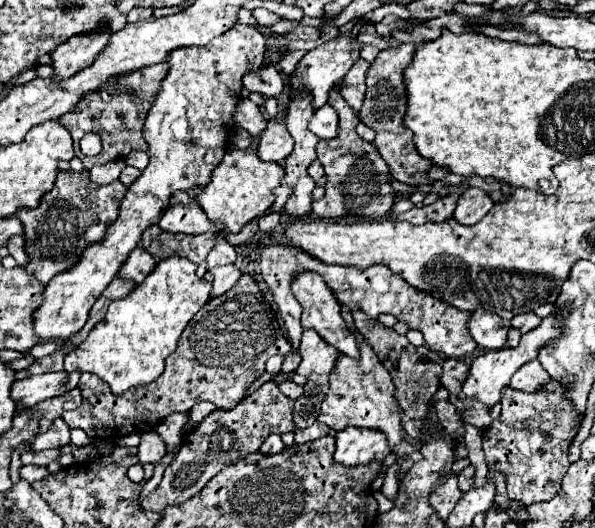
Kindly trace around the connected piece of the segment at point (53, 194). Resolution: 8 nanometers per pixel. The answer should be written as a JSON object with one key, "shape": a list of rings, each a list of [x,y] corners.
{"shape":[[[60,171],[54,187],[42,195],[42,201],[36,209],[20,209],[16,213],[16,217],[24,223],[26,251],[30,257],[26,271],[46,285],[54,275],[70,269],[80,259],[84,247],[100,241],[106,227],[116,221],[120,201],[126,191],[128,187],[120,181],[110,185],[90,181],[88,171]]]}

